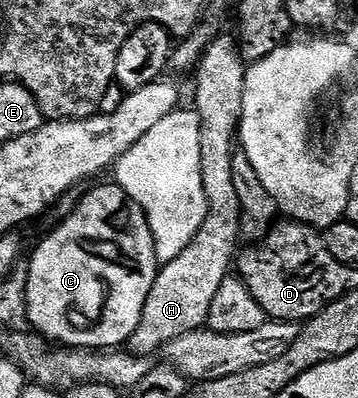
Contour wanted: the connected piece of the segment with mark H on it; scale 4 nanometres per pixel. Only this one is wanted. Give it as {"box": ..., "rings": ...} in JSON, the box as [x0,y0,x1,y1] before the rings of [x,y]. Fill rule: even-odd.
{"box":[129,32,247,356],"rings":[[[223,32],[214,39],[196,67],[198,88],[194,92],[194,102],[198,105],[198,125],[202,128],[200,162],[206,197],[204,224],[200,224],[200,232],[196,232],[192,244],[188,244],[176,260],[165,263],[159,269],[152,292],[148,292],[148,300],[144,300],[140,324],[136,324],[136,332],[132,332],[130,337],[129,353],[151,356],[172,344],[172,340],[203,329],[216,291],[226,278],[231,277],[232,267],[240,253],[238,242],[242,238],[240,195],[236,193],[232,176],[232,160],[244,126],[242,113],[247,69],[239,39],[235,35],[233,38],[229,32]]]}

